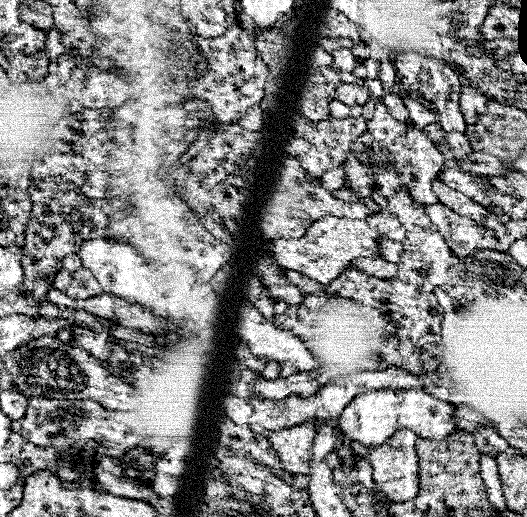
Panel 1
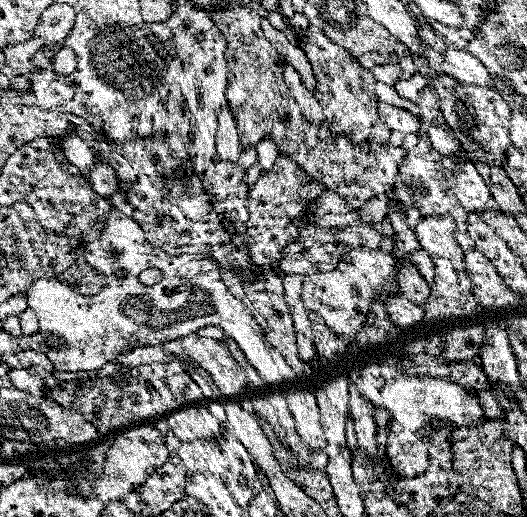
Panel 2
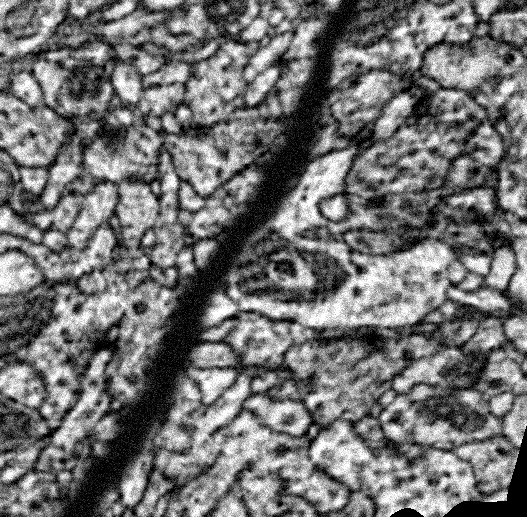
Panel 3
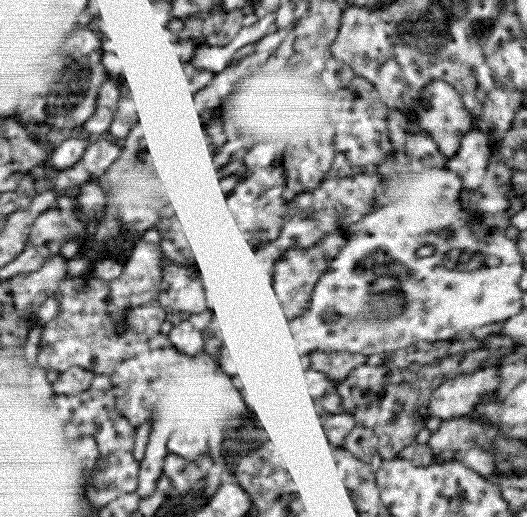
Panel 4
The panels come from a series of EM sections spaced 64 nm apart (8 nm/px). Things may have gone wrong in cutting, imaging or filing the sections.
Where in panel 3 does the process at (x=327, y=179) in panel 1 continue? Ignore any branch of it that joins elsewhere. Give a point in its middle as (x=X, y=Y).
(x=189, y=200)

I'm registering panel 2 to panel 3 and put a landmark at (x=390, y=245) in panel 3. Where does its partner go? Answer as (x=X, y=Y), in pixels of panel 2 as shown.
(x=78, y=288)

